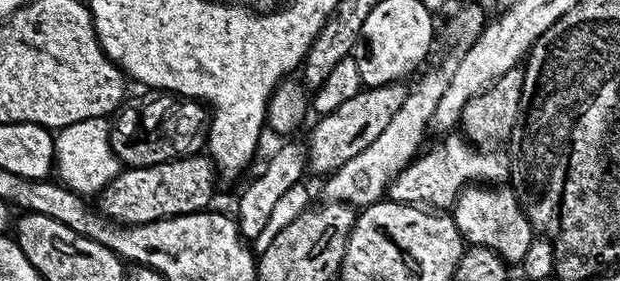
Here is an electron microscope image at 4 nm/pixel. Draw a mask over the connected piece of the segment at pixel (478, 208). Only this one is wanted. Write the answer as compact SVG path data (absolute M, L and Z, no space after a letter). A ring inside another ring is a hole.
M468 185L456 196L453 218L461 237L473 247L488 247L508 265L522 264L533 238L531 223L507 185Z

